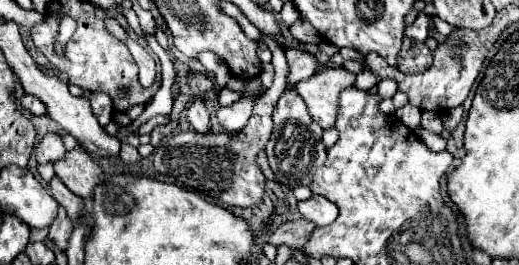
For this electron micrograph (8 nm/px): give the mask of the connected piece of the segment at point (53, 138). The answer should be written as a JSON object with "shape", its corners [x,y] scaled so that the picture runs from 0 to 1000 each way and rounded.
{"shape":[[[89,506],[81,536],[69,551],[69,604],[73,619],[104,619],[119,604],[127,581],[123,536],[112,506]]]}

